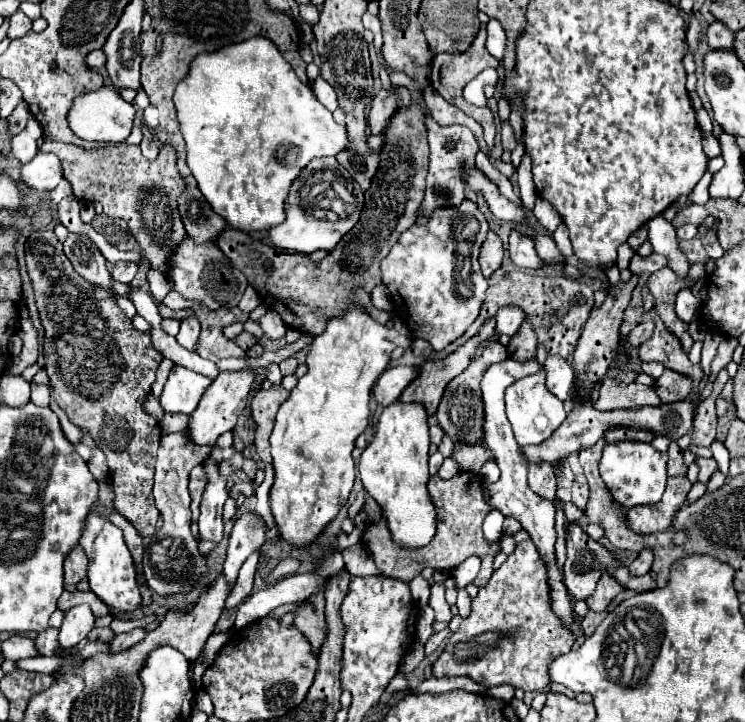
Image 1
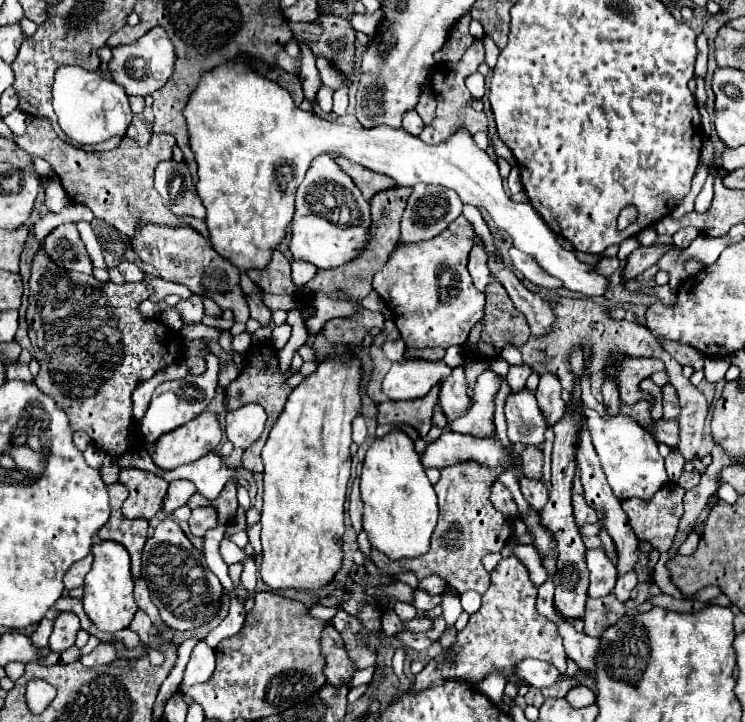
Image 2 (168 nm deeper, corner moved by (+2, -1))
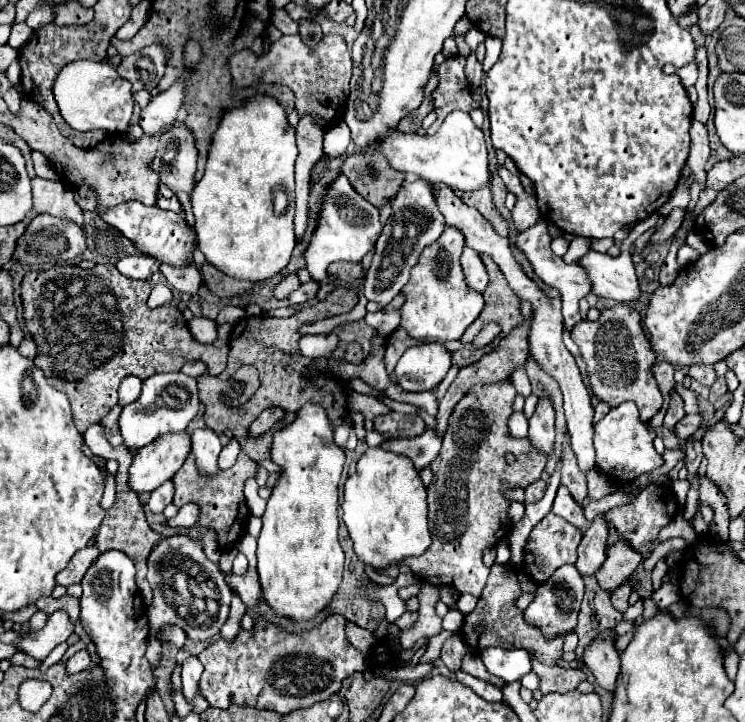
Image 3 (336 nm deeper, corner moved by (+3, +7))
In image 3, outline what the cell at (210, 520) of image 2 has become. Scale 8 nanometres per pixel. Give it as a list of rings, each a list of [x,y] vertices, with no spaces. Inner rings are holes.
[[[187,503],[169,521],[169,525],[173,525],[173,527],[191,527],[191,525],[197,523],[197,517],[199,517],[199,505],[197,503]]]

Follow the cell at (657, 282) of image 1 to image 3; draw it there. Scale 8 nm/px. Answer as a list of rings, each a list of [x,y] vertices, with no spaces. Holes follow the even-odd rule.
[[[695,365],[695,367],[689,367],[687,369],[687,375],[689,377],[693,377],[693,379],[697,379],[699,383],[703,383],[703,385],[713,385],[713,381],[715,381],[715,371],[713,371],[713,367],[711,365]]]

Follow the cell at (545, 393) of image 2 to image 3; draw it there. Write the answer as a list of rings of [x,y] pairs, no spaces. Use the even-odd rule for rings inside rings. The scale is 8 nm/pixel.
[[[543,397],[537,401],[535,413],[529,419],[529,439],[531,443],[541,449],[545,455],[551,453],[553,443],[555,443],[555,409],[553,409],[553,399]]]

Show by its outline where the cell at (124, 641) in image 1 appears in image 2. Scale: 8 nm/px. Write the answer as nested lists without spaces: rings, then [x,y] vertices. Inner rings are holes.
[[[100,643],[92,653],[84,655],[80,659],[80,663],[84,667],[96,667],[96,665],[106,665],[106,663],[112,663],[116,659],[116,653],[114,653],[114,645],[110,643]]]

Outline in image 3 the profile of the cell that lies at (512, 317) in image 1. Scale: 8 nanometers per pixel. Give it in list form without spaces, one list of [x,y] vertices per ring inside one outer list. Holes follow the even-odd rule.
[[[519,367],[516,370],[513,369],[513,373],[511,373],[511,377],[509,377],[509,379],[513,381],[513,385],[515,386],[518,394],[525,398],[531,394],[531,384],[524,367]]]

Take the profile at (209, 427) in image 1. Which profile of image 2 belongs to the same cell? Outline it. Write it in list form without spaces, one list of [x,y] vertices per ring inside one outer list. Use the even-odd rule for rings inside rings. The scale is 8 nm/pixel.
[[[200,413],[192,423],[170,431],[156,441],[152,461],[158,469],[170,471],[186,463],[198,461],[202,455],[216,449],[220,443],[222,429],[214,413]]]

